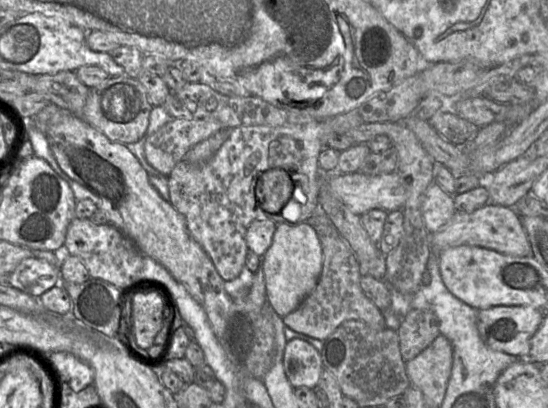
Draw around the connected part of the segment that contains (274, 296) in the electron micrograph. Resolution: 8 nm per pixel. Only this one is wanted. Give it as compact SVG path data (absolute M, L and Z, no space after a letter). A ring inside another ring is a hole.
M308 222L278 223L271 246L261 258L267 302L280 316L293 312L316 287L323 266L321 242Z

